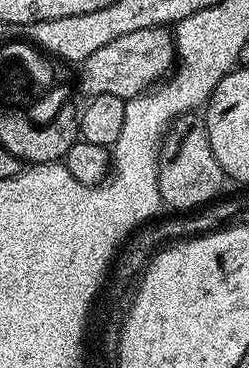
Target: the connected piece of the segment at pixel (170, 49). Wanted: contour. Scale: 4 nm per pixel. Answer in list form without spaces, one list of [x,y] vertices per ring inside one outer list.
[[[159,26],[133,31],[89,55],[89,59],[80,64],[79,83],[87,97],[115,95],[128,101],[158,84],[172,70],[174,63],[174,36],[168,28]]]

